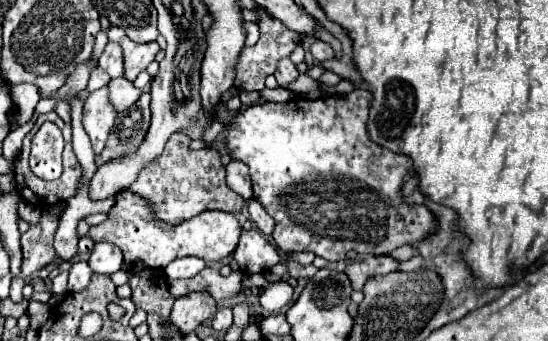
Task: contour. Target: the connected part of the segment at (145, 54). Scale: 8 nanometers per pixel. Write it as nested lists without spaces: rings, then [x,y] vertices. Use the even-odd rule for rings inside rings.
[[[118,26],[110,28],[108,38],[122,46],[122,50],[124,50],[124,74],[130,76],[130,82],[134,82],[136,76],[148,68],[148,64],[154,60],[154,56],[160,50],[156,42],[152,42],[152,44],[136,44],[136,42],[132,42],[126,36],[126,32],[122,28],[118,28]]]

